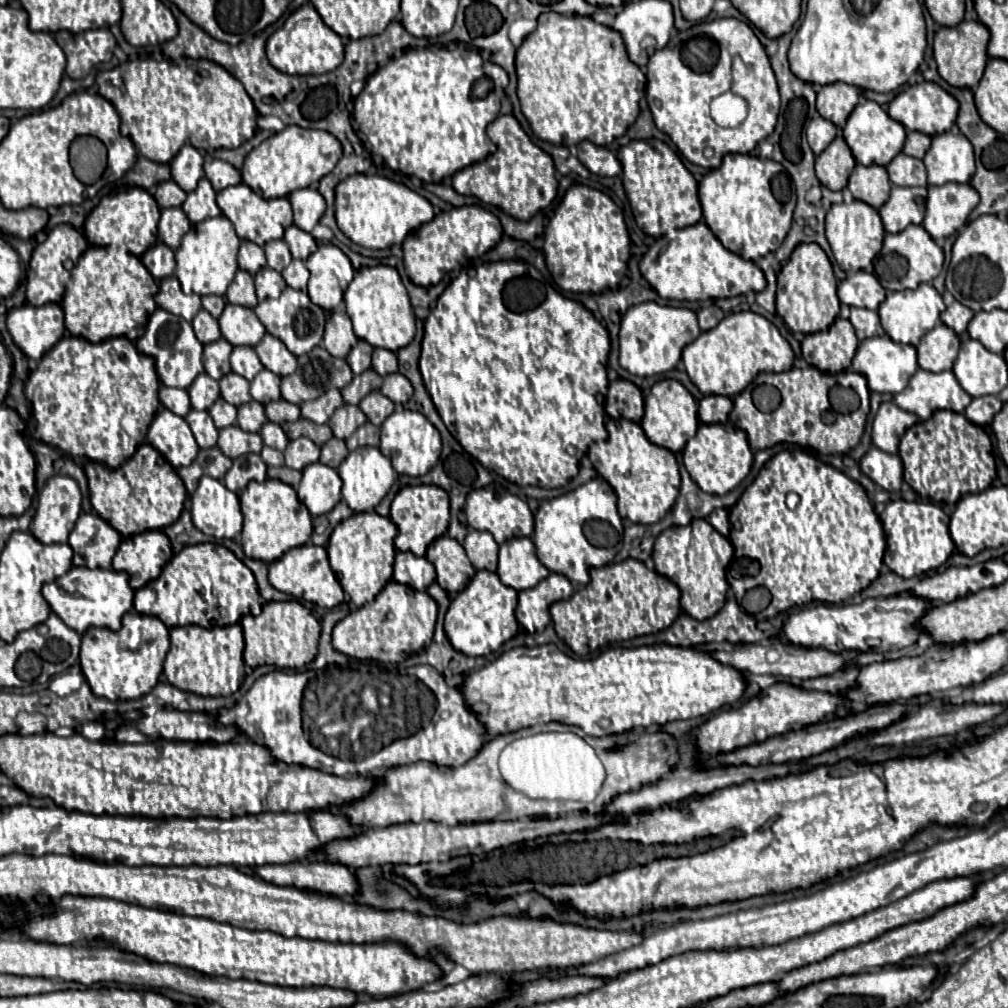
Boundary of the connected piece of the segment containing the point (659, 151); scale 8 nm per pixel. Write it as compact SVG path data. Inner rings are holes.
M659 139L631 141L619 149L617 157L623 165L623 187L635 221L647 235L661 237L673 229L701 221L703 213L697 197L697 181L667 143Z

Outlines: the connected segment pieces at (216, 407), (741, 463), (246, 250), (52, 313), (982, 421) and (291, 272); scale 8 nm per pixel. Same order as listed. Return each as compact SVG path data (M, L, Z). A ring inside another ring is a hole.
M219 397L211 407L209 407L209 413L215 421L215 425L219 429L223 427L229 427L229 425L235 425L237 423L237 407L227 403L223 397Z
M701 423L695 437L683 449L683 463L691 479L713 495L725 495L737 487L749 473L753 463L753 451L747 443L745 431L727 425L705 425Z
M241 241L237 259L239 259L239 269L243 269L243 271L247 271L251 275L255 275L259 269L263 269L267 265L263 247L259 247L253 241Z
M25 303L7 311L7 329L27 357L41 359L63 337L65 315L57 303L41 307Z
M985 395L985 397L975 397L971 399L971 403L967 405L965 409L965 417L971 421L971 423L977 423L977 425L989 425L995 417L995 413L1001 409L1001 399L995 397L995 395Z
M293 259L289 267L285 267L281 271L285 283L293 289L301 289L301 291L307 291L307 279L309 279L309 271L305 267L305 261L301 259Z

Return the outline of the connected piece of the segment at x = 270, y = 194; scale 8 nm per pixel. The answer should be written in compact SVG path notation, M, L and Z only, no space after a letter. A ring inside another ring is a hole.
M287 125L283 131L265 139L245 157L241 177L245 185L249 185L265 199L287 197L291 191L309 187L317 183L321 177L325 177L335 167L339 157L341 157L341 143L331 133Z

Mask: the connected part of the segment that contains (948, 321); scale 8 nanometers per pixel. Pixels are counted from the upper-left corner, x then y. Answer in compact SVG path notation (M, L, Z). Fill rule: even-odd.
M953 301L943 313L941 313L941 321L945 323L945 325L949 325L955 333L963 333L965 329L967 329L967 323L971 321L971 317L973 317L973 311L969 309L969 307L965 307L965 305L961 305L959 301Z

